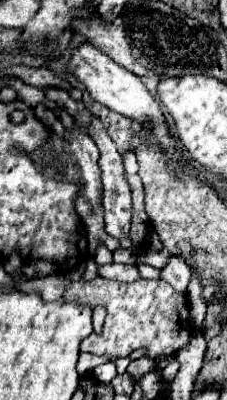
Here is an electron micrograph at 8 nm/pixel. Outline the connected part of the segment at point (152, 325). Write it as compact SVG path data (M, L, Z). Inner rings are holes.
M98 276L92 282L66 284L64 300L80 302L90 308L104 306L106 320L102 334L90 334L82 340L80 352L90 352L108 358L124 358L126 350L146 348L146 356L158 360L160 356L174 356L182 346L192 340L192 324L188 320L188 298L176 292L164 280L136 280L132 284L122 284Z

